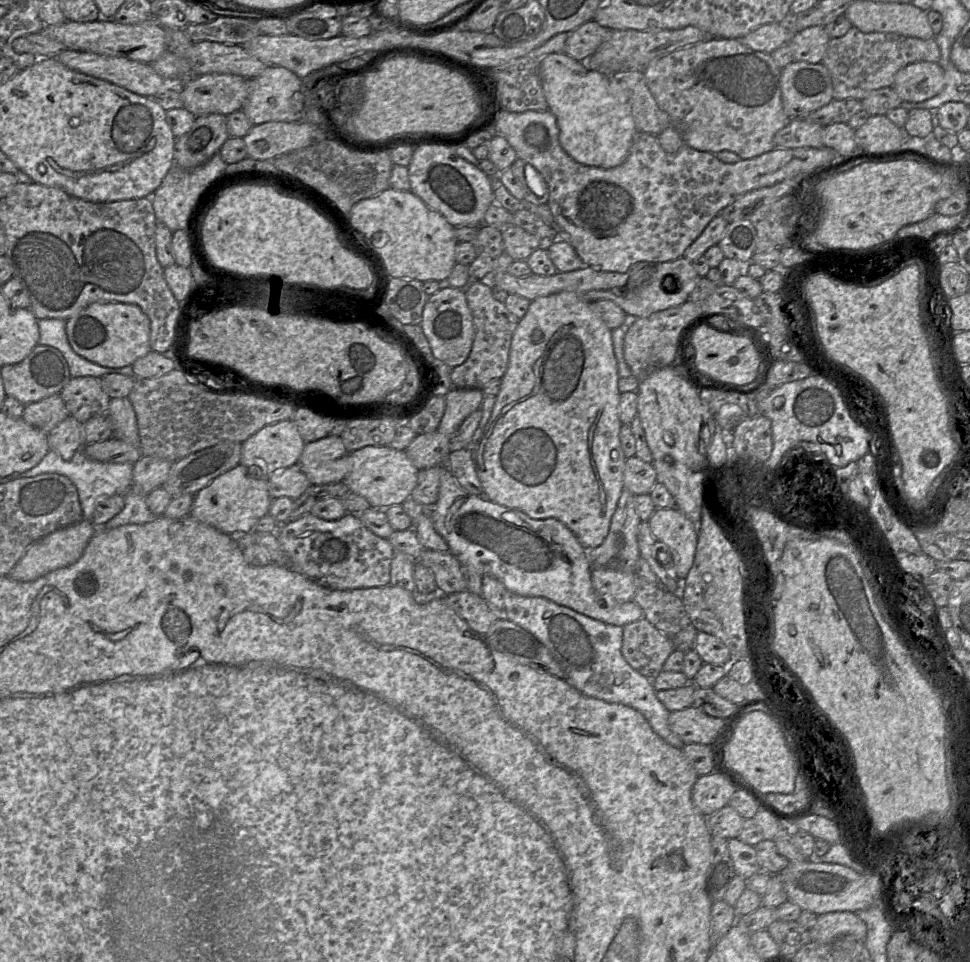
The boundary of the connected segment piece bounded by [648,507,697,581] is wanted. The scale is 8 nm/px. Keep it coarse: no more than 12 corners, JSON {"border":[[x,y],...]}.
{"border":[[676,507],[648,520],[666,544],[674,577],[684,581],[694,560],[697,524]]}

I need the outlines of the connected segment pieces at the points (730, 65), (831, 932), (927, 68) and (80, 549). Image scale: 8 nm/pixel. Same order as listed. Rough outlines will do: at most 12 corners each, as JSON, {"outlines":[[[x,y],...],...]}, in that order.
{"outlines":[[[706,38],[644,75],[685,145],[751,159],[790,119],[771,54]],[[855,912],[818,915],[811,941],[840,936],[865,940],[867,926]],[[936,62],[901,68],[892,88],[903,102],[937,96],[945,86]],[[90,520],[31,544],[7,575],[28,582],[75,563],[96,529]]]}

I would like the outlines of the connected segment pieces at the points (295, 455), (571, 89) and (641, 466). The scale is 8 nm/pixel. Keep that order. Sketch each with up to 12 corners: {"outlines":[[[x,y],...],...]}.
{"outlines":[[[292,420],[242,443],[240,464],[269,480],[298,463],[305,442]],[[564,52],[538,63],[559,143],[623,163],[637,131],[610,75]],[[634,455],[626,459],[624,488],[649,494],[657,483],[652,464]]]}

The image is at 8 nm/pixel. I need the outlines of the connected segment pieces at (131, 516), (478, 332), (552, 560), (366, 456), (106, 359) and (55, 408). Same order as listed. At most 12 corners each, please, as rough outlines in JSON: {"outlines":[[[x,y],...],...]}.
{"outlines":[[[130,490],[123,510],[101,528],[145,524],[157,518],[146,496]],[[487,279],[464,289],[474,324],[454,388],[502,379],[518,319]],[[441,476],[434,528],[460,564],[510,593],[616,626],[588,551],[559,520],[468,494]],[[405,451],[351,452],[342,481],[371,508],[402,505],[418,470]],[[95,302],[66,319],[81,357],[107,368],[151,349],[136,304]],[[58,393],[25,405],[22,419],[49,434],[68,415]]]}

